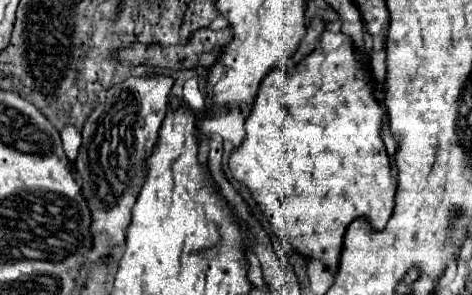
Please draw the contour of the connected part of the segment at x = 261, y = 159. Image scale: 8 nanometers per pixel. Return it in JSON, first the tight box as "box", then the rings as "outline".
{"box":[229,31,397,273],"outline":[[[325,31],[321,41],[319,41],[319,47],[311,55],[307,55],[297,65],[295,71],[279,71],[279,73],[269,71],[265,75],[265,79],[259,85],[259,93],[255,97],[253,109],[251,109],[247,121],[245,121],[247,137],[245,137],[243,145],[231,153],[229,169],[231,169],[233,177],[241,185],[245,185],[249,189],[249,193],[257,201],[263,217],[270,223],[272,231],[277,237],[281,237],[295,253],[299,253],[299,255],[303,255],[307,259],[319,259],[325,265],[327,271],[335,273],[337,265],[339,265],[339,253],[341,253],[341,245],[343,245],[343,235],[345,235],[347,227],[351,225],[351,221],[355,221],[359,217],[365,217],[375,231],[381,231],[387,225],[389,217],[393,215],[397,183],[395,183],[395,173],[393,173],[391,163],[389,163],[389,155],[387,155],[383,139],[379,135],[383,123],[385,123],[385,109],[381,107],[381,103],[373,95],[373,83],[371,83],[371,73],[369,73],[367,63],[363,61],[363,57],[359,53],[355,53],[353,43],[351,43],[351,39],[347,35]]]}

